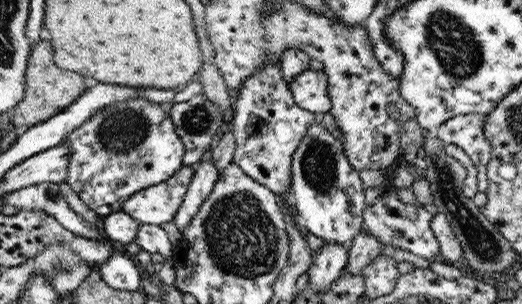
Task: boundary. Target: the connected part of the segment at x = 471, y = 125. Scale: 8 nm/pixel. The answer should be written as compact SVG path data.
M464 114L450 118L435 130L440 141L459 146L472 159L477 170L477 192L482 193L488 189L487 166L492 158L490 143L484 137L484 124L480 114Z

